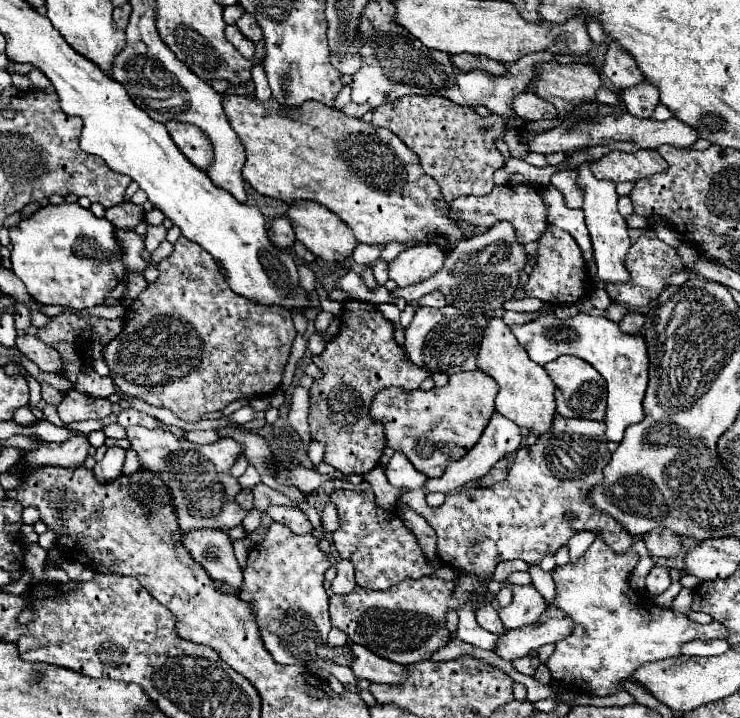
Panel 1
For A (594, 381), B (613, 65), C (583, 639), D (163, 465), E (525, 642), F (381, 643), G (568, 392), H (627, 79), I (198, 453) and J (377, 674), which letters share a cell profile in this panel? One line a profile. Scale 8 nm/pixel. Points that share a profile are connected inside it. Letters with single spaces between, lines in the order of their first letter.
A G
B H
C
D I
E
F
J

